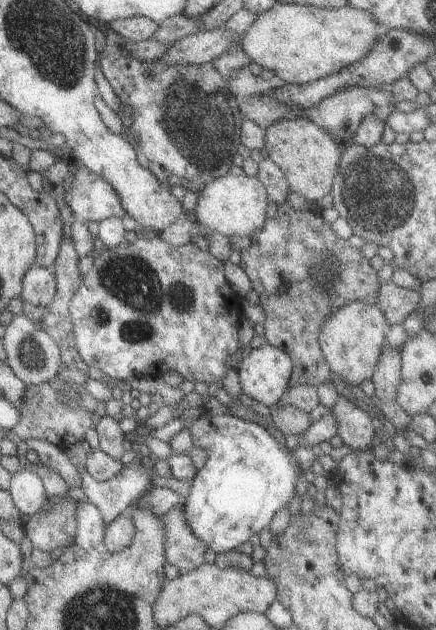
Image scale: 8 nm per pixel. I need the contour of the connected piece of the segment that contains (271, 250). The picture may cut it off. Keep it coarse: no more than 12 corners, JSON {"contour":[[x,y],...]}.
{"contour":[[268,201],[239,251],[288,387],[331,375],[318,336],[375,304],[369,260],[319,212]]}

